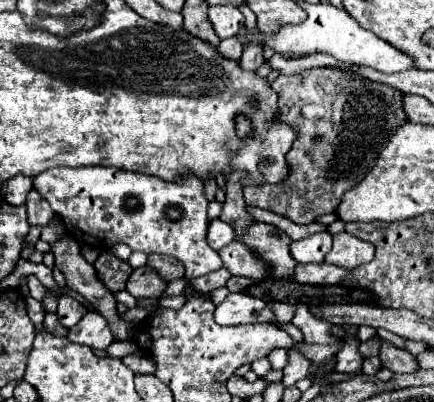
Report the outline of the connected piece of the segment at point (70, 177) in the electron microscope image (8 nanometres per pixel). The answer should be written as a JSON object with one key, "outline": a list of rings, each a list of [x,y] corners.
{"outline":[[[80,167],[80,169],[48,169],[34,179],[36,191],[46,199],[56,215],[62,217],[68,233],[78,241],[92,247],[112,247],[118,243],[128,245],[132,251],[162,253],[180,259],[186,267],[186,277],[200,277],[222,267],[220,255],[208,245],[208,201],[204,197],[204,183],[198,179],[182,179],[180,183],[164,183],[162,179],[148,177],[144,173],[122,171],[116,167]]]}

